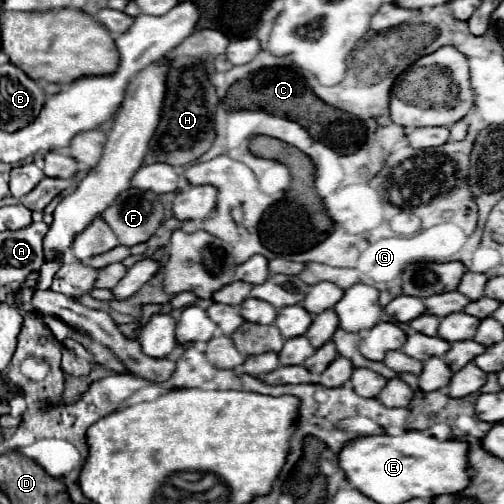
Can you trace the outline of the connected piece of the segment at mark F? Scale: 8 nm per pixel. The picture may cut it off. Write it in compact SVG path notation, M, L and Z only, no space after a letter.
M132 187L122 193L100 217L116 233L120 245L134 247L154 235L162 223L164 207L156 193Z

